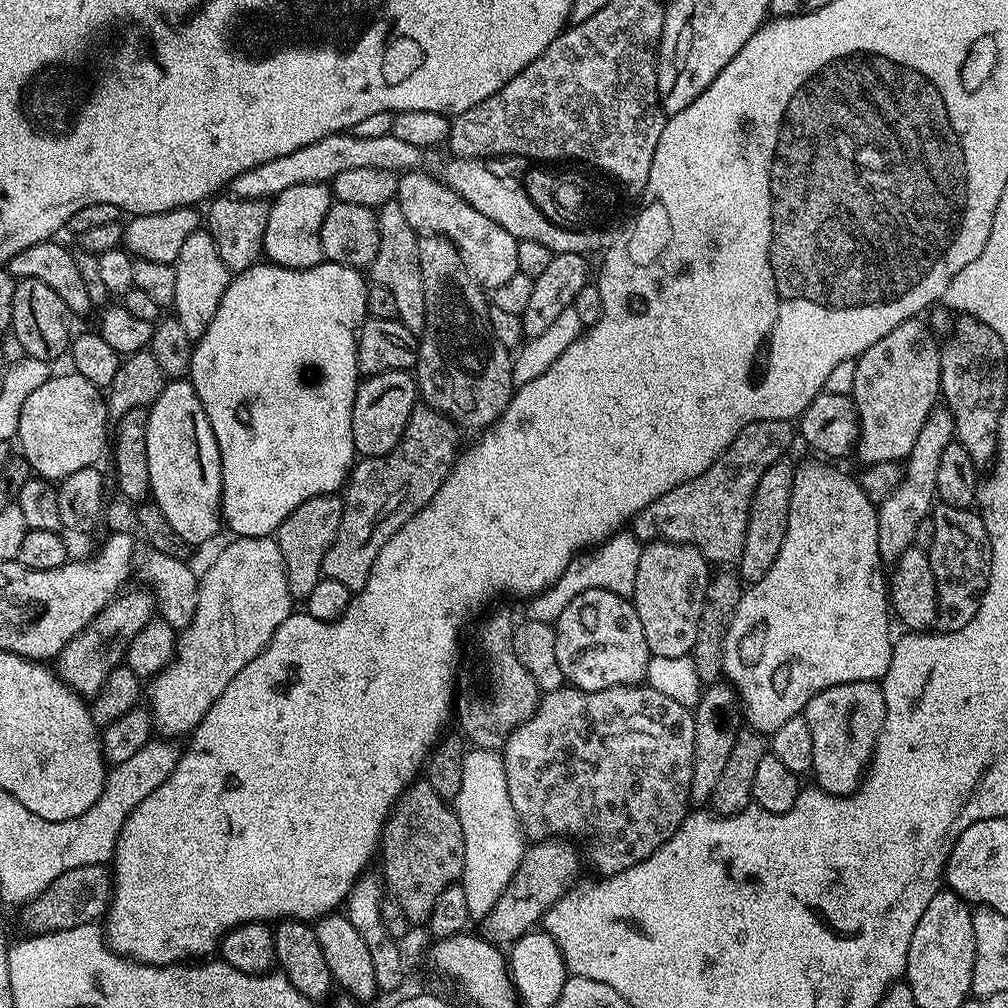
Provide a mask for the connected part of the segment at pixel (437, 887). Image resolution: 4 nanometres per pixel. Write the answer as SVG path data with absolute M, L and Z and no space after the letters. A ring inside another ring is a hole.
M427 782L409 784L388 814L378 852L384 855L382 884L387 895L402 906L409 925L423 925L432 915L434 902L464 875L466 846L455 807L439 797Z

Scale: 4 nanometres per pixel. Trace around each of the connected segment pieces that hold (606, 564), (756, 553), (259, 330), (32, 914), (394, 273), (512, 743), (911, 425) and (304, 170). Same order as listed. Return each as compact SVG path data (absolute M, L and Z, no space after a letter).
M621 530L615 532L609 540L596 545L595 548L579 553L549 588L527 601L527 619L555 625L562 610L566 610L566 606L570 606L570 602L574 602L578 594L586 594L586 590L606 590L631 598L634 594L634 578L638 578L638 558L641 547L641 541L637 540L630 530Z
M788 458L775 460L762 474L762 480L754 490L746 526L746 542L742 546L742 554L738 561L738 575L745 585L757 584L766 574L766 570L770 570L784 541L784 528L788 524L788 507L792 501L794 464L791 464L790 460Z
M271 262L251 264L246 271L237 272L229 279L226 294L222 294L222 302L218 302L218 310L210 326L206 326L199 340L195 341L190 379L206 410L206 418L210 418L210 430L214 430L214 438L218 442L220 465L222 466L220 510L223 523L232 531L233 537L272 536L276 527L298 506L302 506L302 502L315 496L339 493L345 487L358 456L352 429L352 407L358 383L356 334L368 316L366 306L368 284L360 276L363 275L355 268L331 262L321 262L309 268L287 268Z
M103 864L77 866L72 870L66 870L64 874L59 874L48 886L46 886L40 896L34 897L19 909L20 920L24 924L29 924L29 929L40 932L61 932L70 930L74 926L83 924L96 924L107 913L108 904L112 900L112 873Z
M395 198L381 204L376 212L378 218L378 254L370 266L371 279L386 286L394 294L398 314L396 319L403 322L406 330L414 333L424 331L426 318L426 294L422 290L422 266L418 262L418 233L406 222L402 206Z
M565 686L553 692L543 693L540 705L536 707L536 713L508 735L508 741L504 743L502 749L506 790L510 794L510 802L516 811L520 831L532 842L585 836L588 839L588 856L592 859L593 866L600 871L601 877L613 876L622 870L630 870L630 866L650 858L654 850L661 848L678 831L684 817L690 812L691 775L694 769L694 718L692 715L689 709L674 702L674 698L666 698L666 694L658 694L658 690L647 686L617 686L603 688L597 692Z
M913 318L894 326L886 338L878 338L878 342L874 342L874 346L870 346L870 350L863 352L855 361L854 386L850 395L860 419L860 437L856 439L854 456L861 460L861 465L903 461L914 446L914 438L918 438L918 430L922 430L926 418L937 407L940 396L941 345L937 333L922 321Z
M351 131L335 132L318 142L310 142L310 146L302 146L302 150L294 150L294 154L286 154L282 158L274 158L246 174L237 176L230 188L235 195L247 200L275 198L286 186L294 186L302 182L331 182L338 174L355 168L385 168L389 172L403 174L419 169L425 153L418 146L409 146L392 135L376 138L358 138Z

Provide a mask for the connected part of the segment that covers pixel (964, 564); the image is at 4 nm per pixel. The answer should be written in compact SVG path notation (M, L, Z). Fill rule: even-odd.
M937 503L930 513L932 545L927 545L936 583L936 624L940 632L962 630L978 610L988 584L992 547L979 511Z

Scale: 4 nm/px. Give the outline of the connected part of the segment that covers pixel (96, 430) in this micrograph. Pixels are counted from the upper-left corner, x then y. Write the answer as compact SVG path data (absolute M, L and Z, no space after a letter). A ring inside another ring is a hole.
M75 372L69 374L53 374L50 379L38 386L37 390L28 394L22 404L19 415L19 430L17 443L22 448L21 455L29 467L44 479L59 482L74 474L77 470L93 467L106 448L110 432L110 417L108 415L107 399L103 391Z

